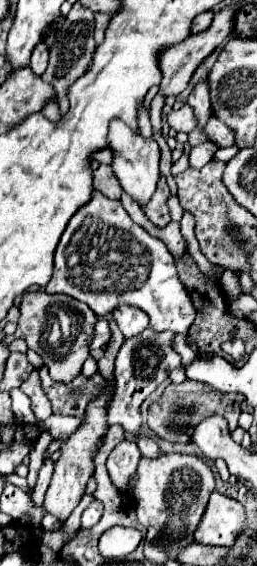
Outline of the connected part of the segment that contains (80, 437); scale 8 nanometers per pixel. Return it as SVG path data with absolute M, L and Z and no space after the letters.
M105 385L105 393L91 401L89 407L87 407L87 415L83 419L83 423L79 425L79 429L61 445L61 457L59 461L55 463L55 473L53 473L53 479L51 479L51 485L45 493L45 511L55 515L57 519L65 521L71 511L79 505L81 497L85 495L85 485L89 481L89 477L93 475L93 455L97 451L97 443L99 439L105 435L105 429L107 429L107 403L109 403L109 385Z

